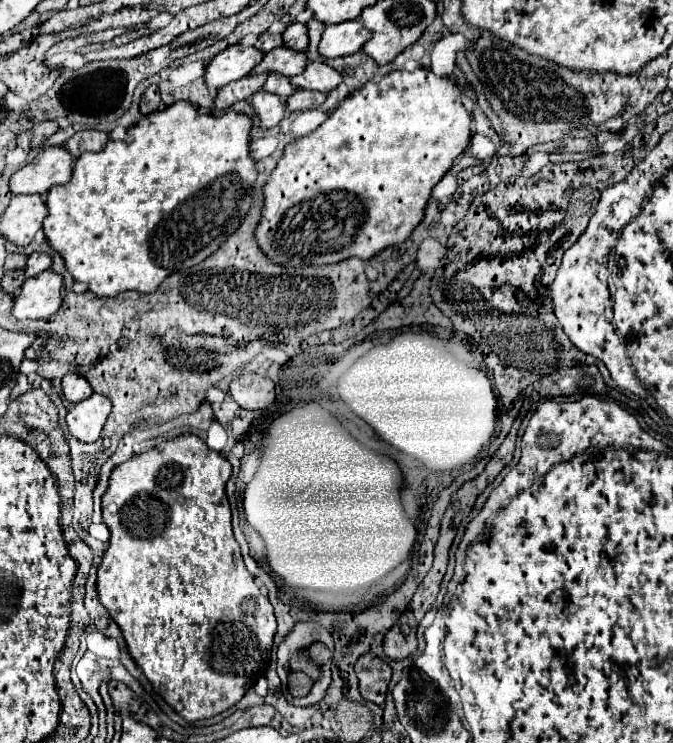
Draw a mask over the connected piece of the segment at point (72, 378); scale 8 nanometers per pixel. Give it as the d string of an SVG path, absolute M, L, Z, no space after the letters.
M67 373L63 377L61 387L63 387L63 397L69 403L79 403L79 401L91 397L91 393L93 393L91 387L89 387L89 383L81 375L77 375L77 373Z

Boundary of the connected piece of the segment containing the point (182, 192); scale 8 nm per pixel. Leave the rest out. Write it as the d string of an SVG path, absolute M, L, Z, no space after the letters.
M179 101L175 105L163 107L147 117L141 117L131 129L127 129L125 139L121 141L109 141L103 151L99 153L83 153L71 167L71 181L65 185L57 185L47 193L45 205L49 215L43 221L43 233L47 243L63 257L67 271L73 275L75 281L83 281L89 285L89 291L97 297L113 297L121 291L135 289L143 293L153 293L165 277L179 269L189 269L193 265L199 265L203 259L207 259L217 247L239 227L241 219L247 215L251 203L253 203L253 185L257 179L255 161L249 155L249 131L251 131L251 119L247 115L227 111L221 117L201 113L197 107L189 105L187 101Z

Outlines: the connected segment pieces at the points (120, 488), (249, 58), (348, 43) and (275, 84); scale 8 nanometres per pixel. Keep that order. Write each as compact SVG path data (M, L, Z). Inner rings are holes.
M193 433L167 439L159 447L117 465L103 495L103 521L111 531L109 549L97 569L101 605L121 627L127 649L153 689L187 721L215 717L233 707L265 675L277 629L273 605L243 565L231 529L225 483L231 463ZM243 675L249 679L221 679Z
M241 43L229 45L225 51L217 53L205 67L205 85L209 89L221 89L223 85L237 81L251 73L251 69L263 59L263 53L255 47Z
M359 19L343 21L339 25L327 25L319 41L319 55L335 59L357 53L369 37L371 31L367 31Z
M269 73L267 81L265 81L265 85L263 85L263 91L275 93L275 95L279 95L279 97L283 99L283 97L289 97L289 95L293 95L293 93L297 91L297 87L293 87L285 75Z

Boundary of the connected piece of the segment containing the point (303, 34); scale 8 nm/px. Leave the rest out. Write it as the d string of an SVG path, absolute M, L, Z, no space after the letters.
M291 23L285 31L283 31L283 45L293 49L293 51L305 51L309 45L309 37L307 37L307 29L303 23Z

